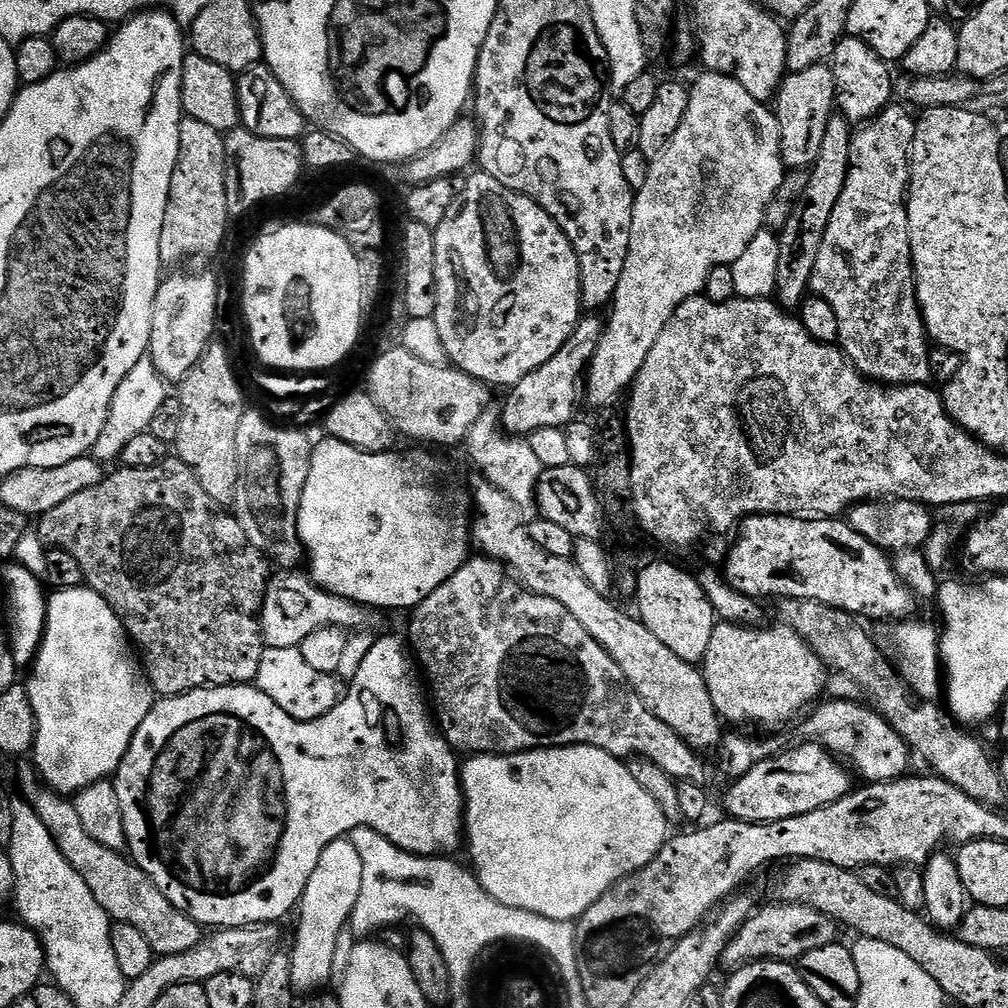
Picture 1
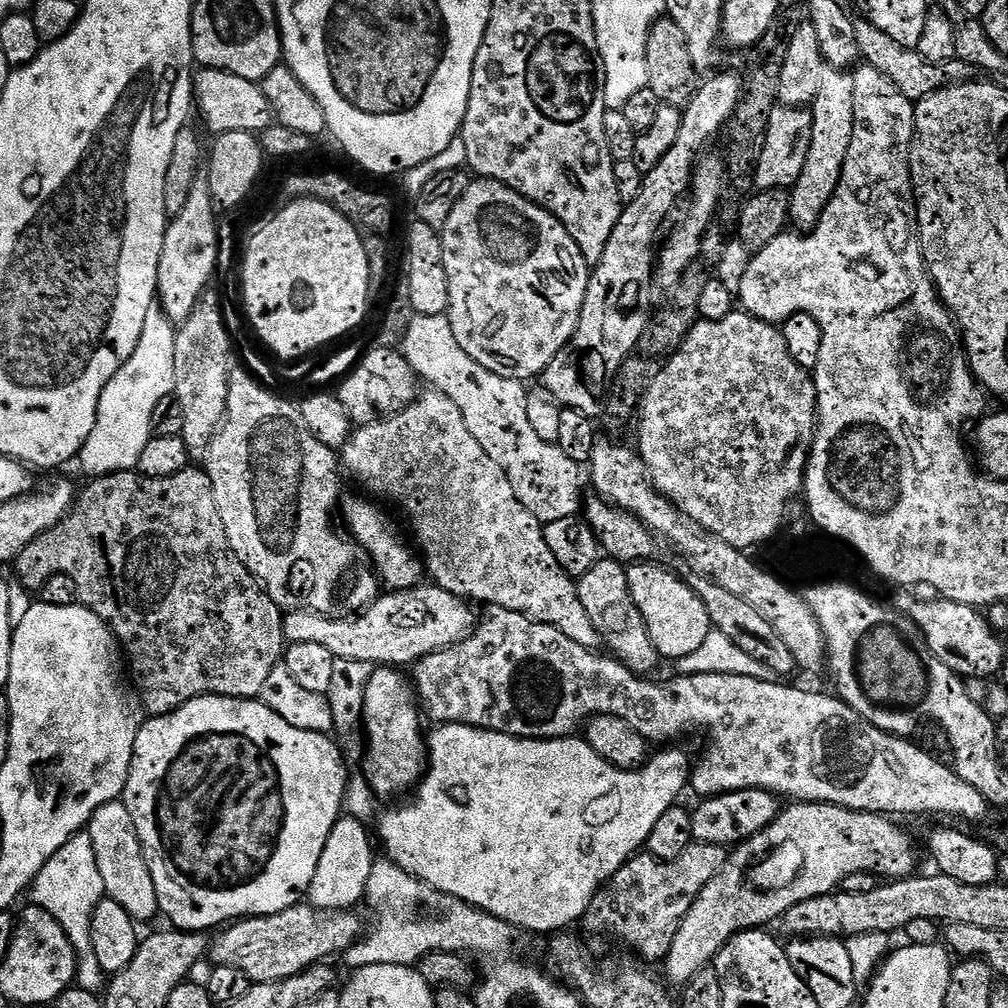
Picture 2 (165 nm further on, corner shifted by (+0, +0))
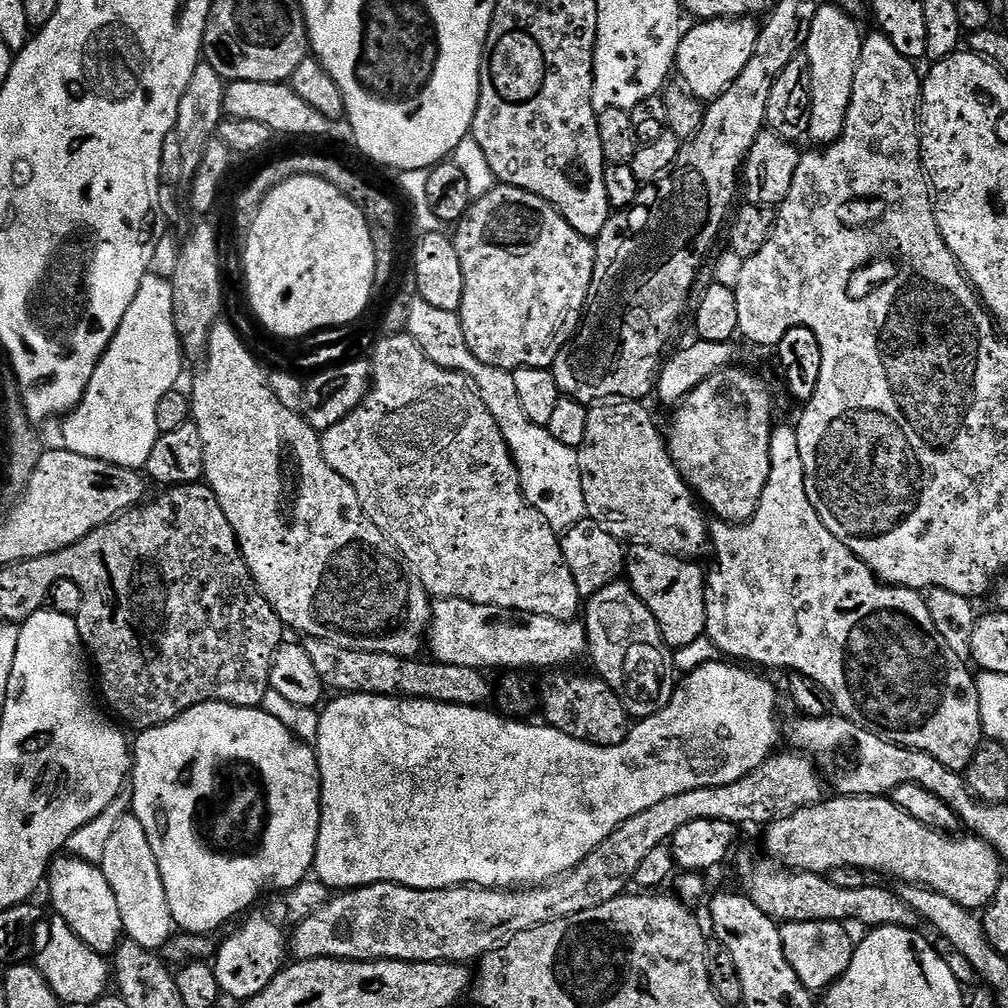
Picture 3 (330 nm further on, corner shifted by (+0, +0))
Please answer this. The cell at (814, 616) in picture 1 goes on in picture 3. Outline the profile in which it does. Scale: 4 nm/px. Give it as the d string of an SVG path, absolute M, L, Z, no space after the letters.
M617 398L611 402L597 402L588 408L586 438L578 450L587 519L598 522L602 530L614 534L614 538L629 545L644 544L647 548L657 548L659 552L671 556L696 558L703 548L709 547L709 521L704 521L705 513L697 497L680 477L676 463L668 455L665 437L656 429L651 414L644 406L639 400Z

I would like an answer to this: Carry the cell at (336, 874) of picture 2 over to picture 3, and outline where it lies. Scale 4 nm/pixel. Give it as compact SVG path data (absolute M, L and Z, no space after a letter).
M713 662L687 673L672 691L667 706L658 710L658 714L643 717L639 722L633 723L628 729L626 742L609 748L587 744L543 723L523 724L520 720L507 720L496 712L488 712L487 707L471 708L357 692L337 695L332 698L336 700L329 699L318 712L320 721L314 751L320 767L320 829L316 843L315 875L333 890L351 890L362 888L366 884L401 884L418 890L461 886L519 890L546 884L557 876L566 876L599 844L606 842L606 838L610 838L610 834L614 834L614 830L618 830L622 822L634 818L634 814L642 814L642 810L650 810L650 806L655 806L657 802L663 802L665 798L682 794L686 790L730 786L730 782L746 778L746 774L762 766L762 762L766 762L777 751L776 743L782 740L782 724L776 721L776 688L770 681L763 680L752 672L755 671L730 662Z

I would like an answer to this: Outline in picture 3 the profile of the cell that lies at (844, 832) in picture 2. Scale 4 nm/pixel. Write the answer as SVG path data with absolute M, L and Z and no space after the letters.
M837 795L836 800L825 798L819 804L811 804L808 808L800 808L797 812L793 812L791 816L781 816L778 820L773 820L767 825L764 836L764 848L769 857L777 865L783 866L789 870L797 872L818 872L827 874L838 870L842 866L850 866L851 868L862 868L865 873L873 874L872 872L885 872L888 876L893 876L894 879L900 880L904 884L918 884L921 888L933 888L938 894L946 894L946 898L954 898L954 902L958 902L958 906L970 908L973 910L983 910L994 898L995 891L998 890L999 882L1002 877L1002 861L998 853L990 847L985 840L979 840L977 836L971 834L956 834L952 835L946 832L935 832L930 826L922 826L922 822L918 822L918 818L910 818L910 814L906 814L906 810L898 807L891 798L882 796L842 796Z

